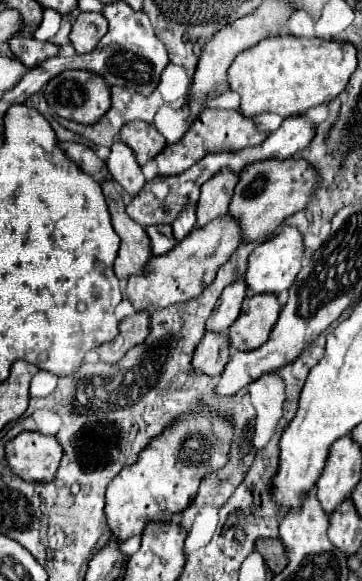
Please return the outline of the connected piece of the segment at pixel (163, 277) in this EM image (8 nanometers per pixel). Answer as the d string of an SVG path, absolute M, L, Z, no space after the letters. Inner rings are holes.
M222 215L214 221L210 221L206 227L196 227L192 233L180 241L172 251L152 257L146 265L144 275L136 275L128 279L128 297L134 303L136 311L146 309L150 303L154 307L168 307L174 303L184 303L196 295L200 295L210 281L214 281L218 269L230 259L230 255L242 245L242 229L236 223L236 219L230 219L230 215Z

